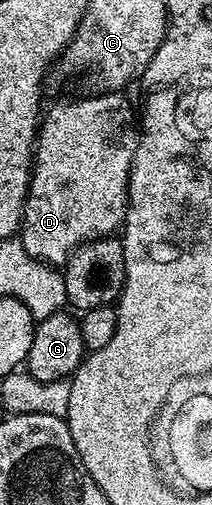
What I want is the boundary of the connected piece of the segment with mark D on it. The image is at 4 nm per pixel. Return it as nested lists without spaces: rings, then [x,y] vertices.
[[[94,92],[88,98],[71,98],[68,102],[59,102],[51,111],[44,113],[41,125],[37,130],[37,145],[33,150],[33,169],[31,172],[31,186],[27,189],[27,203],[23,205],[23,220],[21,223],[21,239],[26,252],[36,260],[47,263],[48,266],[62,267],[79,246],[95,239],[114,235],[122,227],[127,217],[127,185],[131,179],[131,165],[137,152],[137,144],[141,133],[140,123],[137,121],[137,110],[131,107],[131,102],[119,92]]]

